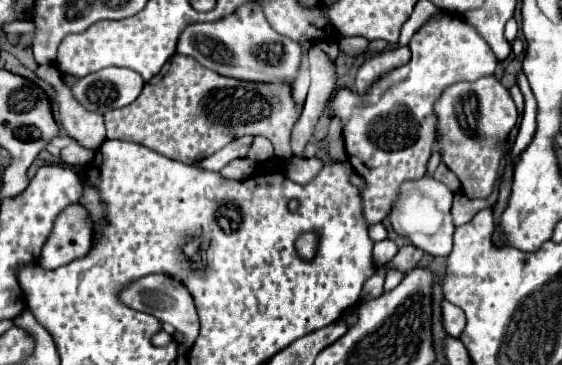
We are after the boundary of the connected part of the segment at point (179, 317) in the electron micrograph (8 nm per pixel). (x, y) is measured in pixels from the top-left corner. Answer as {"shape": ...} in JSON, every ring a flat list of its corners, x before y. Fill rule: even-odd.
{"shape":[[146,275,146,277,134,281,132,285,128,285,128,289,122,291,120,299,126,305,130,305,132,309,136,309,136,311,150,313,150,315,158,317,160,321,174,325,174,329,178,329,174,333,174,339,178,343,184,343,184,335,188,337,188,343,194,343,194,339,198,337,200,323,198,323,198,313,196,313,196,305,192,301,192,295,188,293,188,289,180,281,176,281,176,279,168,277,168,275]]}

